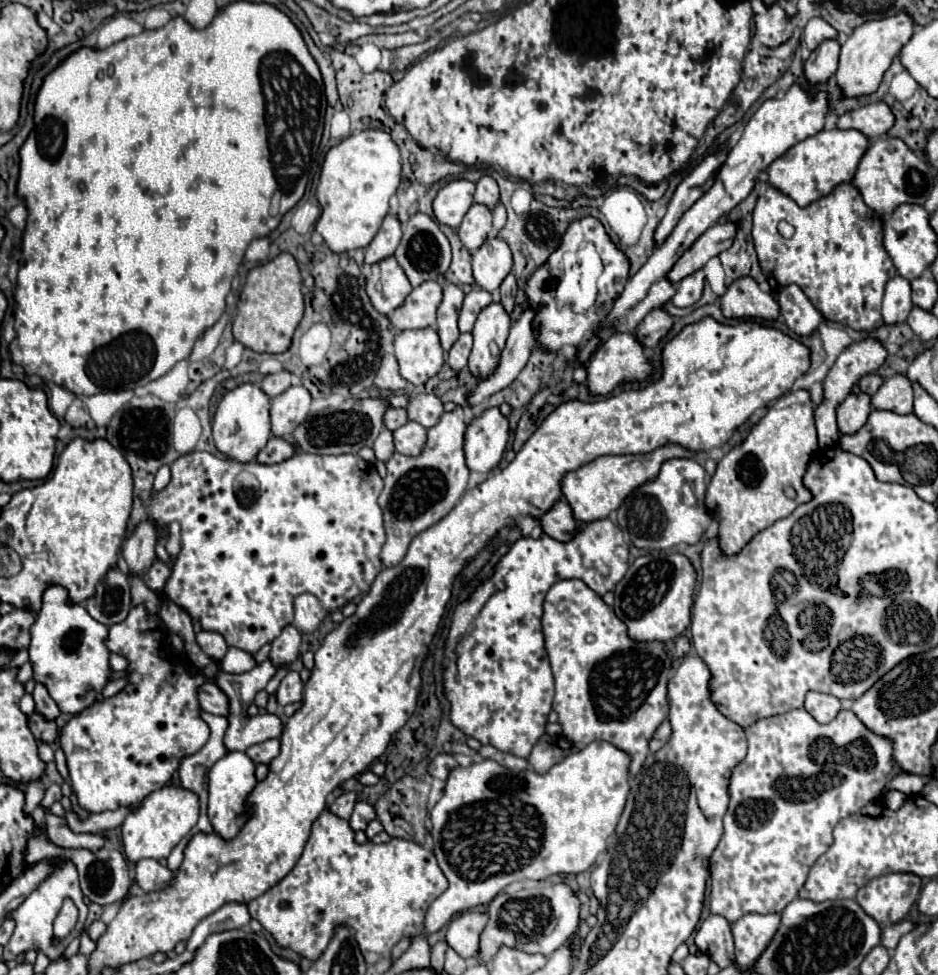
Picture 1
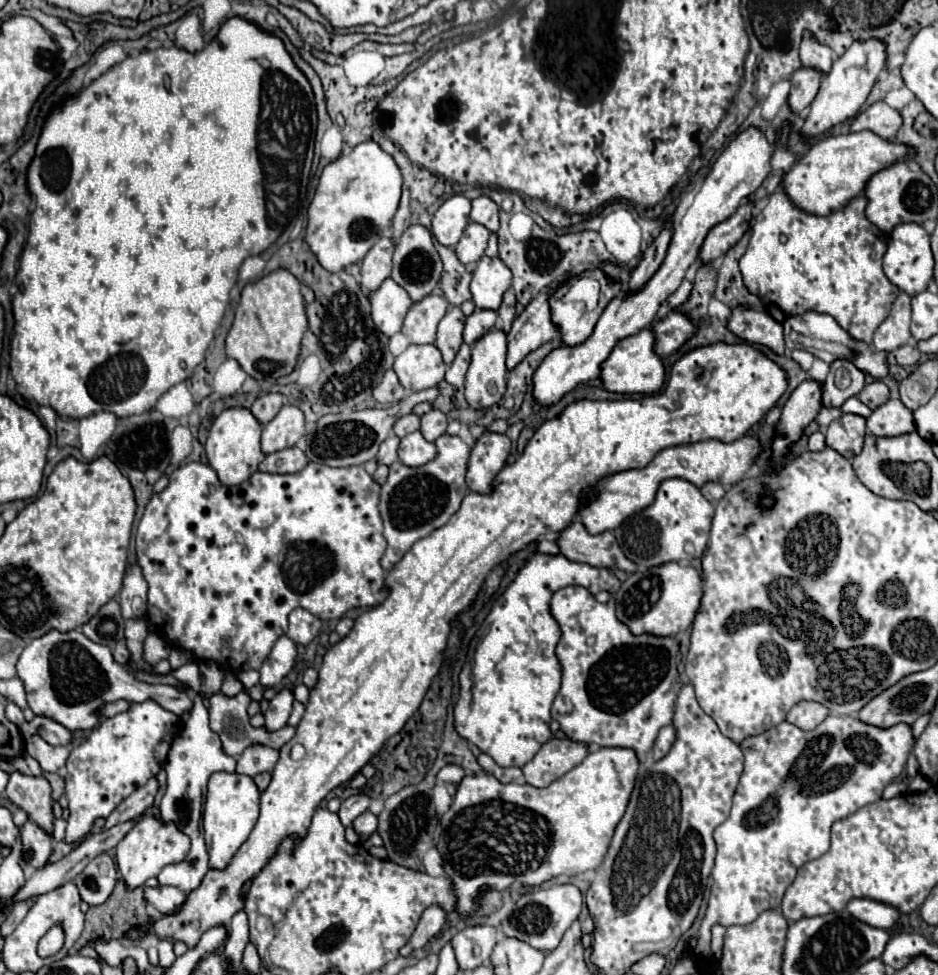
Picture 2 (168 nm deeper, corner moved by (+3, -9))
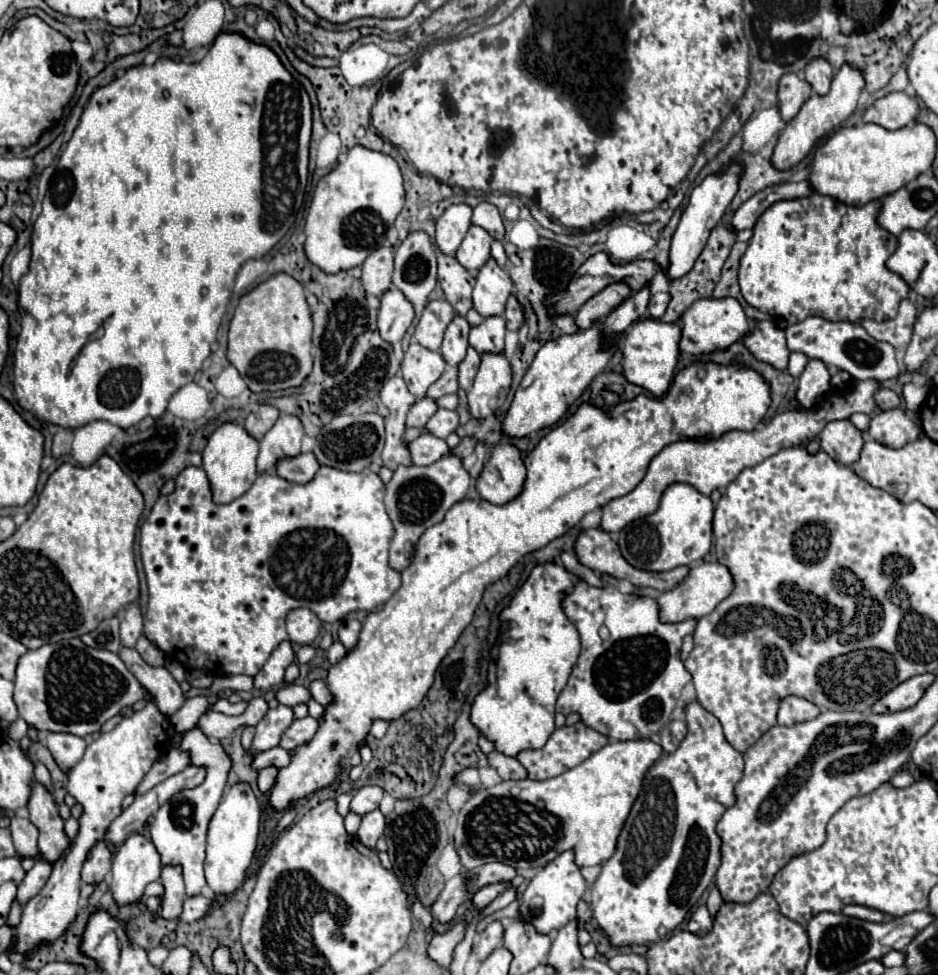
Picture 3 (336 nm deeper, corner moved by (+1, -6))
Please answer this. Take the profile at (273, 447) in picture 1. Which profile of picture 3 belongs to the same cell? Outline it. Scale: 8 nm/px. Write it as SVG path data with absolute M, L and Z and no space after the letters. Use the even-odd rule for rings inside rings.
M300 453L296 457L282 457L274 471L292 483L308 483L316 475L318 467L320 465L312 453Z

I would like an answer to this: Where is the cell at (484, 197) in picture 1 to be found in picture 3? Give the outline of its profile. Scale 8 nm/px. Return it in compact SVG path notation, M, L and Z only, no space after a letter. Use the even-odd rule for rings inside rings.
M480 201L474 207L474 215L472 215L472 223L486 229L494 239L502 239L504 237L504 225L502 225L502 215L498 211L496 205L488 203L488 201Z

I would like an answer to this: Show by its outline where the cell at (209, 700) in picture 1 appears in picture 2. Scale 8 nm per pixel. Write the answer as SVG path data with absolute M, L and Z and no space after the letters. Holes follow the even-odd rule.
M80 630L68 634L48 632L42 638L32 640L20 654L18 678L24 682L28 706L36 716L54 718L54 722L66 726L68 730L92 730L100 722L100 710L108 702L126 700L126 702L146 702L154 700L164 710L170 710L178 716L192 710L192 702L186 692L180 692L164 684L140 682L124 664L118 664L112 658L108 646L88 640Z

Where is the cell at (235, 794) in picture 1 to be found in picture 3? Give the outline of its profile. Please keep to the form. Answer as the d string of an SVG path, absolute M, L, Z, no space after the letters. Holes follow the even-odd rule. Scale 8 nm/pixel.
M236 783L226 789L216 813L208 825L208 845L206 845L206 881L214 893L232 893L236 891L254 861L258 845L258 827L260 827L260 801L254 795L248 783Z

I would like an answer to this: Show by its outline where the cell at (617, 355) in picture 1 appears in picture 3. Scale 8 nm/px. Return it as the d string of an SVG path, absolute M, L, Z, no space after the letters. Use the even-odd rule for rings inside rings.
M646 319L646 321L636 321L628 327L624 335L624 349L622 349L622 375L650 391L656 397L662 397L670 381L674 377L674 367L678 363L678 341L680 341L680 327L674 323L664 323L658 319Z

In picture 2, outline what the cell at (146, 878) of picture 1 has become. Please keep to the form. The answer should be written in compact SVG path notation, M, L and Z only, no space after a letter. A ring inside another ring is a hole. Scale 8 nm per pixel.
M174 886L144 888L144 896L146 896L146 902L152 904L162 916L174 914L186 902L186 894Z

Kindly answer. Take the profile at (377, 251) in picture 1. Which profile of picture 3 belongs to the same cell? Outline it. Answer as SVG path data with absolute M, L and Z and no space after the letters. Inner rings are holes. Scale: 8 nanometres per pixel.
M378 247L362 263L362 285L366 293L380 297L392 285L394 247Z

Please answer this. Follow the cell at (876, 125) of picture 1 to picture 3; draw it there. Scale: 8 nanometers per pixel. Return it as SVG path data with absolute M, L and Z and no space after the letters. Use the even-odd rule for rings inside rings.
M888 93L870 105L862 117L864 123L876 123L884 129L902 129L914 123L920 105L906 93Z

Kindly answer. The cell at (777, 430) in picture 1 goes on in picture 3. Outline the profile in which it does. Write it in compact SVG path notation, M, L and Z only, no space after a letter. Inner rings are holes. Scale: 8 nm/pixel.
M812 359L804 373L798 377L798 391L796 401L800 409L812 409L816 401L830 391L830 373L824 363L818 359Z

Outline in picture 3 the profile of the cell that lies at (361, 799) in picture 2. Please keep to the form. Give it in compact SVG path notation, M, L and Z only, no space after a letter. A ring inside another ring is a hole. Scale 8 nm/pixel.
M374 785L362 787L354 793L352 803L350 803L350 811L358 813L358 815L366 815L378 807L382 795L384 795L384 791L380 787L374 787Z

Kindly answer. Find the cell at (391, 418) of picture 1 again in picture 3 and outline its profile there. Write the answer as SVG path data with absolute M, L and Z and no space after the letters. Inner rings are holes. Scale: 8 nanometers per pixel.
M420 399L412 405L412 409L408 411L408 419L406 419L406 427L418 427L424 429L426 421L436 413L436 403L432 399Z

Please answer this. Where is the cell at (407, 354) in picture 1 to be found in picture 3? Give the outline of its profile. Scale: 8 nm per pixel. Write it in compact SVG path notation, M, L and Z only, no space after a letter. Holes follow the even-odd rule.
M412 341L404 359L402 359L402 377L410 389L412 395L422 399L426 395L426 389L438 381L438 377L446 369L446 361L442 353L430 351L422 347L420 343Z

